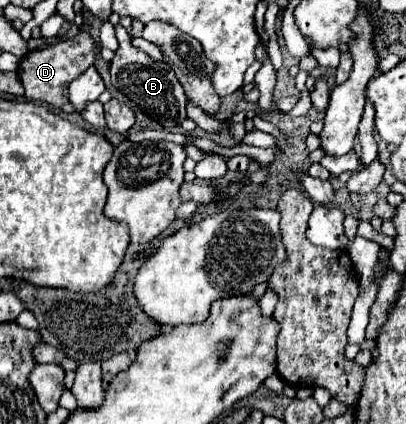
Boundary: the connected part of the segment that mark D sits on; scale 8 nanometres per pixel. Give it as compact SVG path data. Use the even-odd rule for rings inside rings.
M77 33L73 39L63 41L55 47L43 49L43 51L29 51L21 63L19 63L19 79L25 87L25 97L29 101L45 101L65 113L73 113L73 105L69 103L67 87L73 79L77 79L81 73L85 73L95 61L95 45L93 37L87 33Z

